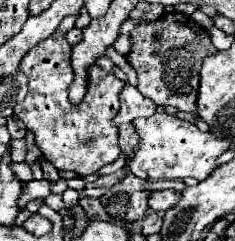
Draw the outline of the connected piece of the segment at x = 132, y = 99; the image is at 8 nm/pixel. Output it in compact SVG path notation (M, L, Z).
M124 85L122 93L120 93L120 111L114 117L116 125L122 123L132 123L138 117L150 117L156 113L156 105L142 97L134 85Z

